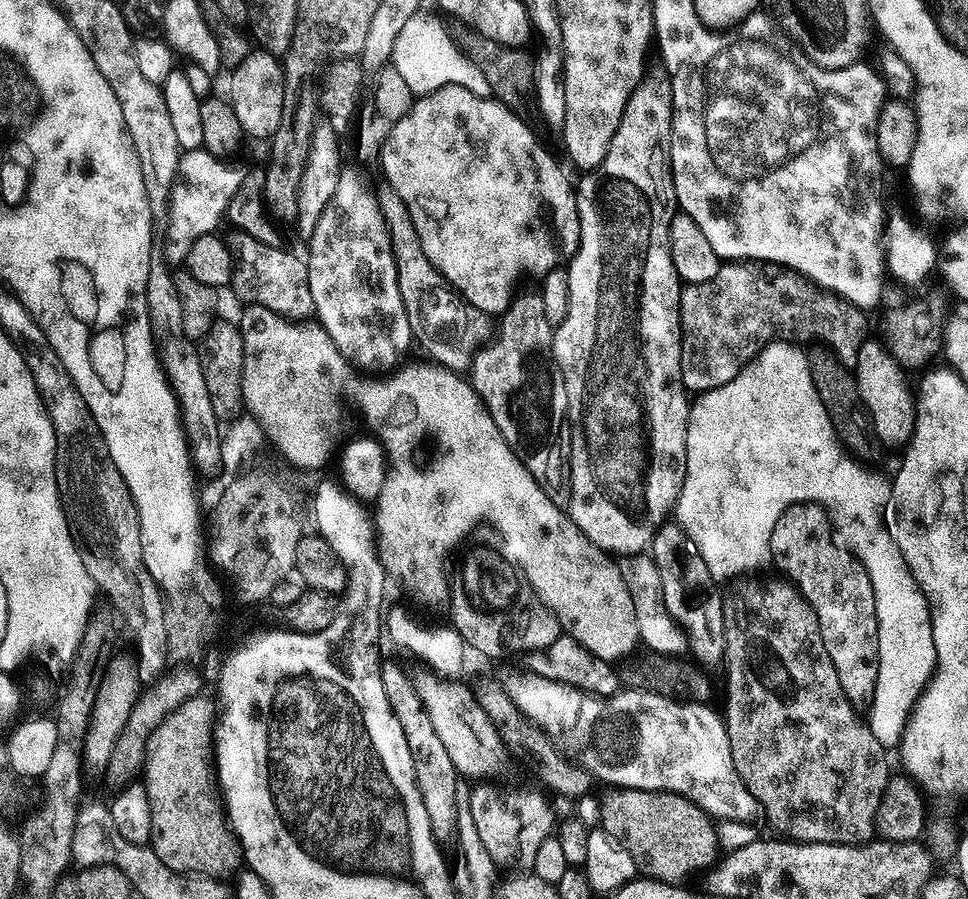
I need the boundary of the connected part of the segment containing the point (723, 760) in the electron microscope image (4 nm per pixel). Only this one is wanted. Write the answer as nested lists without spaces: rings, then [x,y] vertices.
[[[540,678],[534,682],[522,680],[516,687],[512,686],[513,700],[560,747],[563,755],[574,758],[575,763],[599,783],[601,780],[604,784],[614,784],[610,786],[620,790],[639,788],[642,792],[674,792],[677,796],[685,796],[709,817],[720,822],[748,822],[752,815],[757,815],[756,799],[750,790],[746,790],[742,778],[738,778],[738,770],[734,770],[728,731],[721,713],[717,709],[715,712],[712,706],[686,704],[671,696],[660,696],[647,690],[621,690],[609,697],[607,702],[599,702],[586,698],[585,693],[577,688],[559,684],[556,680]]]

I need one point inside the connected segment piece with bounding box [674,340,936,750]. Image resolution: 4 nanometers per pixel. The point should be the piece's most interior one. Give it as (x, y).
(763, 442)

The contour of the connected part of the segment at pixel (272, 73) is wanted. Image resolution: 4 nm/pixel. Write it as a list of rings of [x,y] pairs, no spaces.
[[[254,50],[238,67],[231,69],[230,76],[232,89],[226,96],[238,118],[241,133],[267,141],[282,126],[282,118],[286,115],[283,63],[269,52]]]

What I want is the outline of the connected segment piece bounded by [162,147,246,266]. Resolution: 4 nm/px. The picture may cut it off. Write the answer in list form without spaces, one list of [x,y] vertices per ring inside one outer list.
[[[204,147],[185,151],[176,171],[178,177],[172,188],[171,202],[168,204],[168,242],[163,245],[163,253],[169,265],[180,266],[190,254],[190,246],[203,236],[211,236],[217,231],[220,219],[225,219],[231,199],[244,180],[245,169],[236,164],[227,164],[227,159],[215,156]]]

